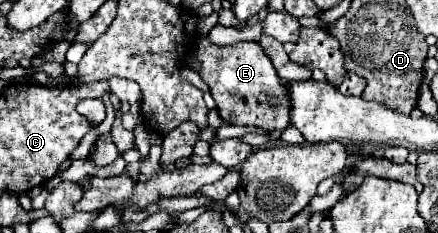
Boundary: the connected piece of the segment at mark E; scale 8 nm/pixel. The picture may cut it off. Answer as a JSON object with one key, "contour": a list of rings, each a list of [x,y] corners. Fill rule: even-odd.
{"contour":[[[201,35],[197,40],[195,55],[202,64],[200,76],[208,84],[210,94],[216,100],[216,110],[224,122],[258,126],[264,130],[284,130],[290,126],[290,96],[258,42],[218,46],[207,35]]]}

